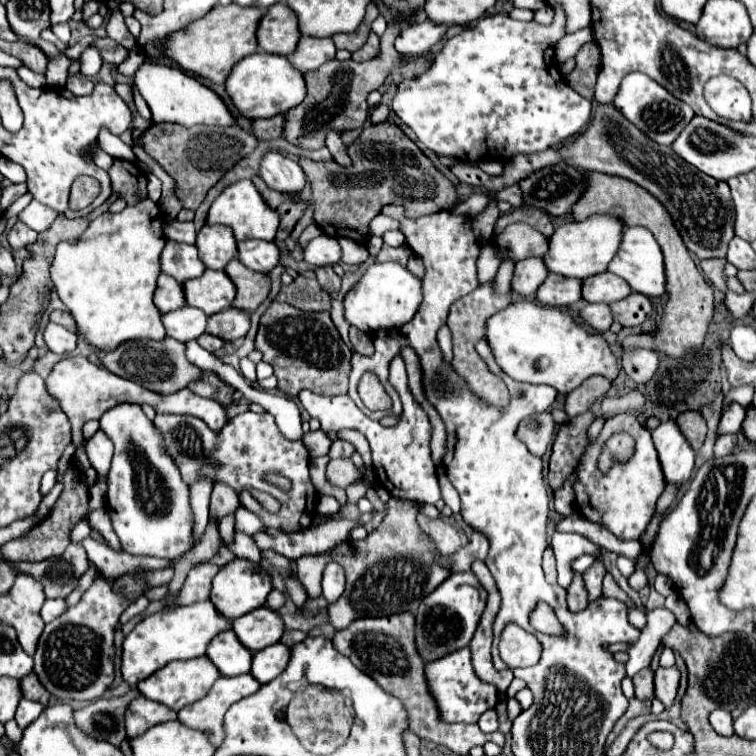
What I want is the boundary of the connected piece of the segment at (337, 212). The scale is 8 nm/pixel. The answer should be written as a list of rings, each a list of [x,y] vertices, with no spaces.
[[[393,122],[363,128],[361,136],[349,146],[349,156],[353,160],[349,168],[341,168],[333,160],[313,162],[301,158],[299,162],[313,184],[315,222],[327,236],[347,236],[365,242],[369,238],[369,222],[391,202],[405,206],[409,218],[433,214],[435,210],[449,210],[459,202],[455,184]]]

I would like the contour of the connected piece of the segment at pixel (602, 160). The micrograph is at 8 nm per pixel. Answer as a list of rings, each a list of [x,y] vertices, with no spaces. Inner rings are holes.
[[[599,104],[595,108],[593,124],[577,140],[561,146],[559,150],[545,150],[539,154],[519,154],[519,158],[513,158],[511,162],[505,164],[505,172],[501,176],[485,174],[475,162],[457,162],[451,170],[461,182],[477,184],[483,186],[487,192],[497,194],[499,190],[513,186],[519,180],[527,178],[529,174],[537,172],[539,168],[557,162],[567,162],[571,166],[579,166],[591,172],[621,176],[625,180],[635,182],[637,186],[651,192],[667,208],[667,212],[675,220],[675,226],[685,246],[693,254],[697,254],[699,258],[725,258],[727,242],[735,236],[733,232],[735,208],[727,182],[715,180],[699,172],[695,166],[679,158],[669,146],[659,146],[657,142],[651,142],[651,138],[647,138],[641,130],[631,126],[631,122],[627,122],[613,108],[613,104]]]

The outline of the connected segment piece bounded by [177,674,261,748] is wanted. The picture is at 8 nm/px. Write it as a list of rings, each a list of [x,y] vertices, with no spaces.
[[[251,674],[225,678],[221,676],[205,698],[181,708],[177,712],[177,720],[189,728],[203,730],[209,736],[209,742],[219,748],[223,742],[223,716],[229,706],[243,696],[249,696],[259,690],[261,684],[255,682]]]

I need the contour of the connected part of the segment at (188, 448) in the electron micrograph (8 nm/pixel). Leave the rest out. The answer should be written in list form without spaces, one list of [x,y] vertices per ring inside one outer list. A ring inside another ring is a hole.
[[[249,410],[245,414],[237,414],[219,432],[213,432],[201,418],[195,418],[195,416],[157,414],[153,424],[157,426],[157,430],[161,430],[165,448],[171,454],[171,458],[175,458],[175,464],[185,484],[193,484],[199,478],[211,478],[213,482],[223,482],[239,494],[241,506],[257,514],[265,522],[265,526],[277,528],[285,534],[301,532],[307,526],[311,526],[311,520],[309,524],[301,520],[303,514],[307,514],[307,510],[313,510],[313,500],[315,500],[315,488],[311,486],[309,470],[307,470],[309,452],[301,440],[297,442],[287,440],[279,432],[269,412],[255,414]],[[273,468],[277,468],[281,476],[287,476],[291,480],[289,490],[281,490],[275,484],[265,480],[265,474],[273,472]],[[247,486],[253,486],[261,492],[275,496],[281,502],[279,514],[269,514],[267,510],[263,510],[261,504],[255,498],[251,498],[249,492],[245,492]]]

